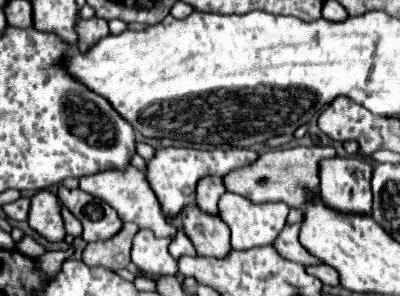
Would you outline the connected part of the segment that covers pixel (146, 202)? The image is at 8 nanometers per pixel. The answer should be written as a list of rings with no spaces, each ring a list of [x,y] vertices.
[[[132,165],[126,171],[104,171],[104,173],[96,173],[92,177],[82,177],[80,189],[84,189],[86,193],[90,193],[94,197],[100,197],[110,207],[114,207],[122,221],[132,221],[140,227],[152,229],[156,237],[174,237],[176,235],[176,225],[168,223],[166,217],[160,213],[160,203],[156,201],[156,195],[152,193],[152,187],[148,185],[146,173],[138,171]]]

